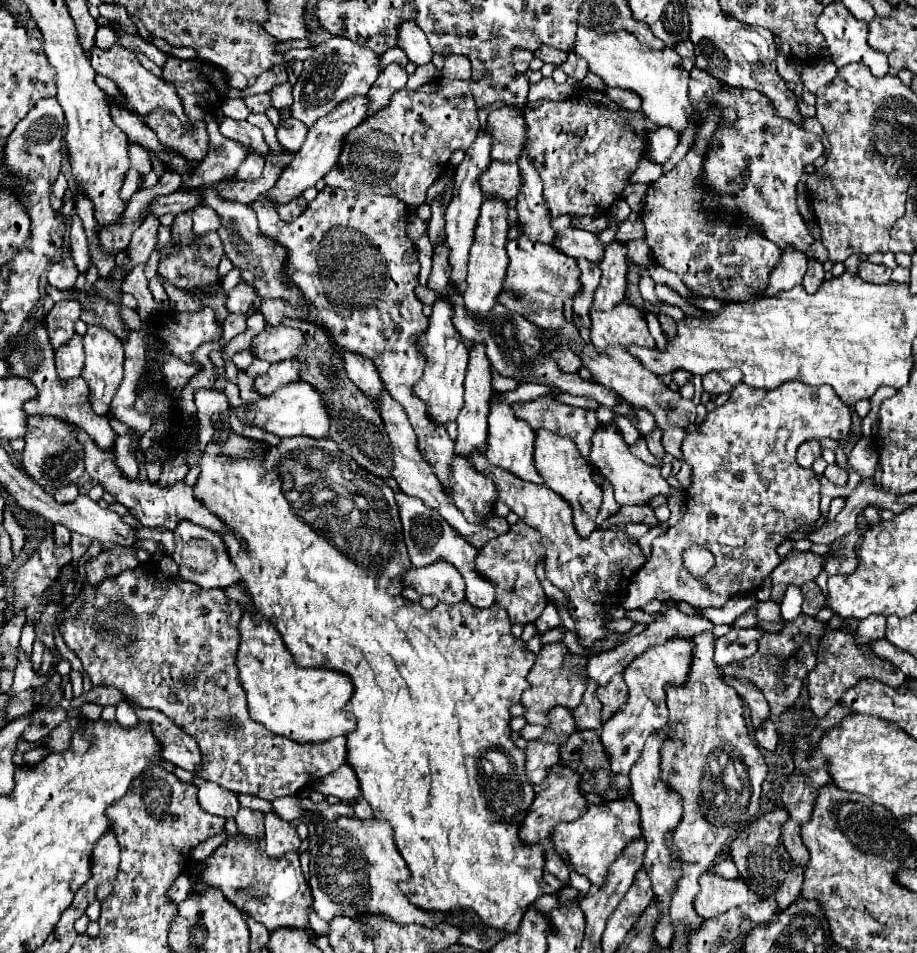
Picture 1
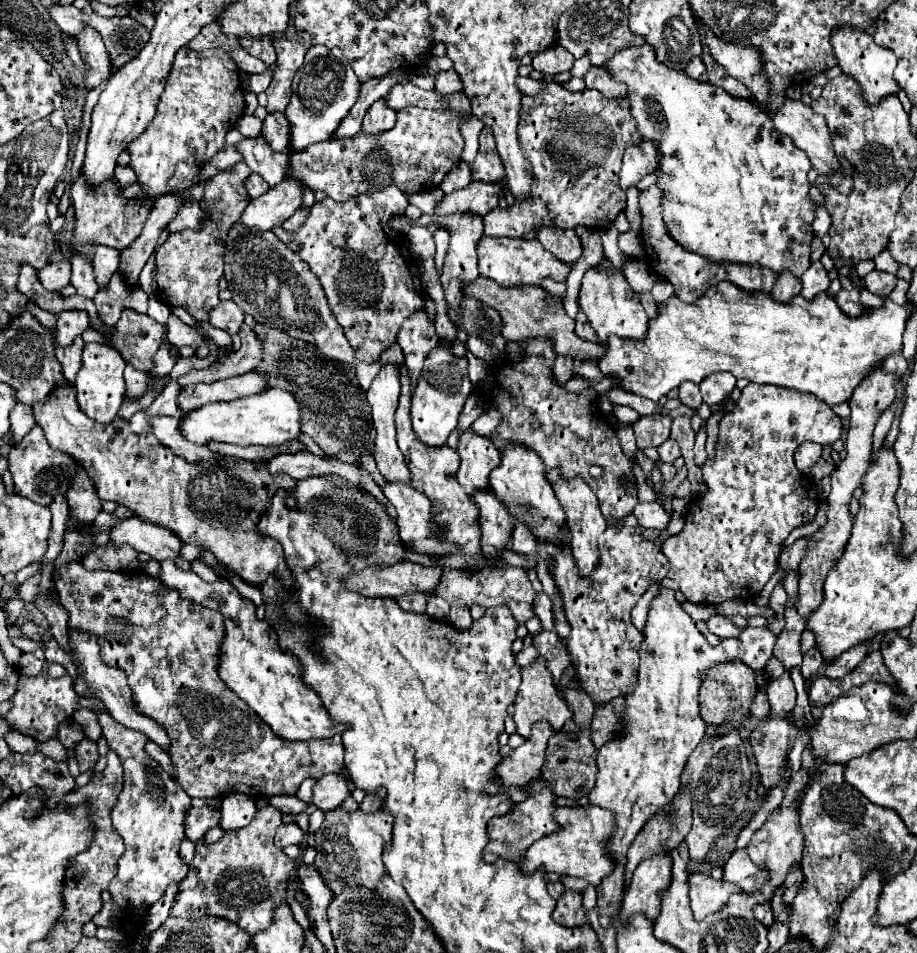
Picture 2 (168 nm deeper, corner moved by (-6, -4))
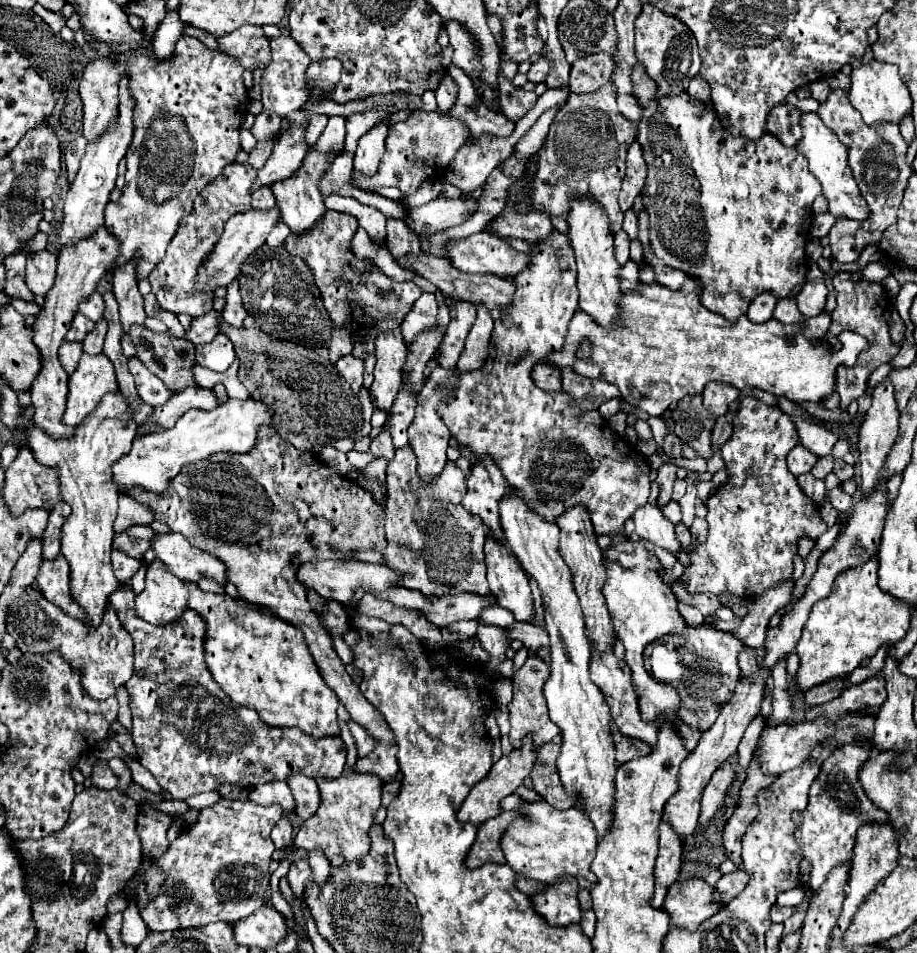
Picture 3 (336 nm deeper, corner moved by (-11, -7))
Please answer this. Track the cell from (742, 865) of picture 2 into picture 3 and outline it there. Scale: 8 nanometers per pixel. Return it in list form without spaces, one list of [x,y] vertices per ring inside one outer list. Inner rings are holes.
[[[739,867],[735,873],[723,875],[719,879],[719,883],[715,885],[715,891],[719,889],[719,899],[723,899],[723,903],[727,903],[745,889],[747,881],[749,881],[749,873],[743,867]]]

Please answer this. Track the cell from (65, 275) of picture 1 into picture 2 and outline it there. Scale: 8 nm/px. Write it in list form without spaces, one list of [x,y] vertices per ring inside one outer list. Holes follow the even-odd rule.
[[[60,260],[60,262],[50,262],[46,264],[46,268],[42,268],[42,272],[36,272],[40,284],[46,290],[62,290],[64,286],[70,284],[70,262]]]

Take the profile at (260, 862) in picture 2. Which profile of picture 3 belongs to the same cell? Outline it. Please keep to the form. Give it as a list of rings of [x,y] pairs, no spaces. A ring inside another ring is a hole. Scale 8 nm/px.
[[[221,799],[201,809],[199,821],[185,827],[167,849],[167,855],[159,859],[159,867],[167,871],[167,883],[141,911],[147,927],[151,931],[175,931],[215,921],[233,925],[261,909],[265,901],[255,895],[255,887],[269,885],[269,865],[275,851],[269,833],[281,817],[283,809],[279,805],[261,807],[253,801]]]

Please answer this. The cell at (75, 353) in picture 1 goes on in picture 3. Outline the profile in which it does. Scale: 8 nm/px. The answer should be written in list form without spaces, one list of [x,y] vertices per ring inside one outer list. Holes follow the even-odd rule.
[[[75,341],[75,343],[63,343],[59,349],[59,361],[63,365],[63,369],[71,375],[75,371],[75,367],[79,365],[79,359],[83,355],[83,343]]]

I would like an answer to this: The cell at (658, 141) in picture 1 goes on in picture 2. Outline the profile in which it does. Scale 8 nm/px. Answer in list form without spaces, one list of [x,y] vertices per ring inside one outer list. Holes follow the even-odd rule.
[[[644,140],[636,146],[630,146],[624,152],[624,162],[622,162],[618,186],[622,190],[636,186],[646,174],[652,174],[656,170],[658,160],[660,160],[660,156],[658,156],[656,146],[652,146],[652,142]]]

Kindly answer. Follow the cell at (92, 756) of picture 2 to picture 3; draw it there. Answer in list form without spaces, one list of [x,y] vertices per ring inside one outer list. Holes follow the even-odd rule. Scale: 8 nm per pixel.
[[[99,759],[99,761],[93,765],[91,781],[93,781],[93,785],[99,787],[99,789],[115,789],[115,787],[117,787],[117,777],[115,777],[113,771],[109,769],[107,761],[103,761],[103,759]]]

